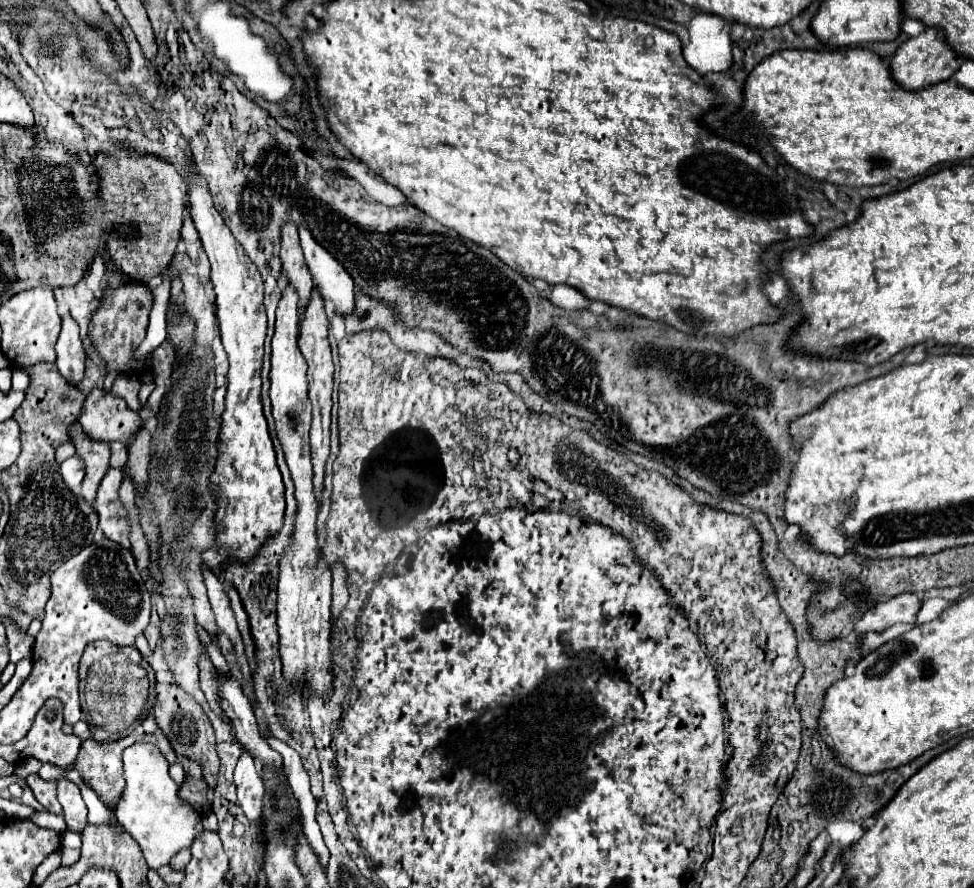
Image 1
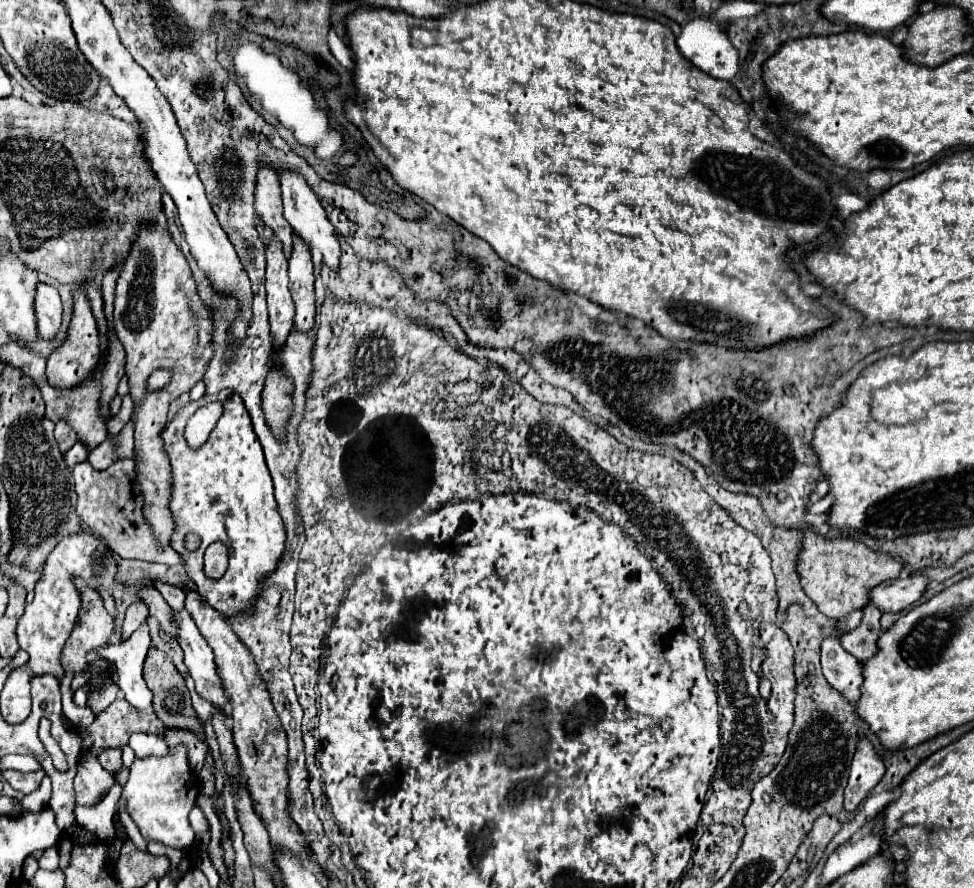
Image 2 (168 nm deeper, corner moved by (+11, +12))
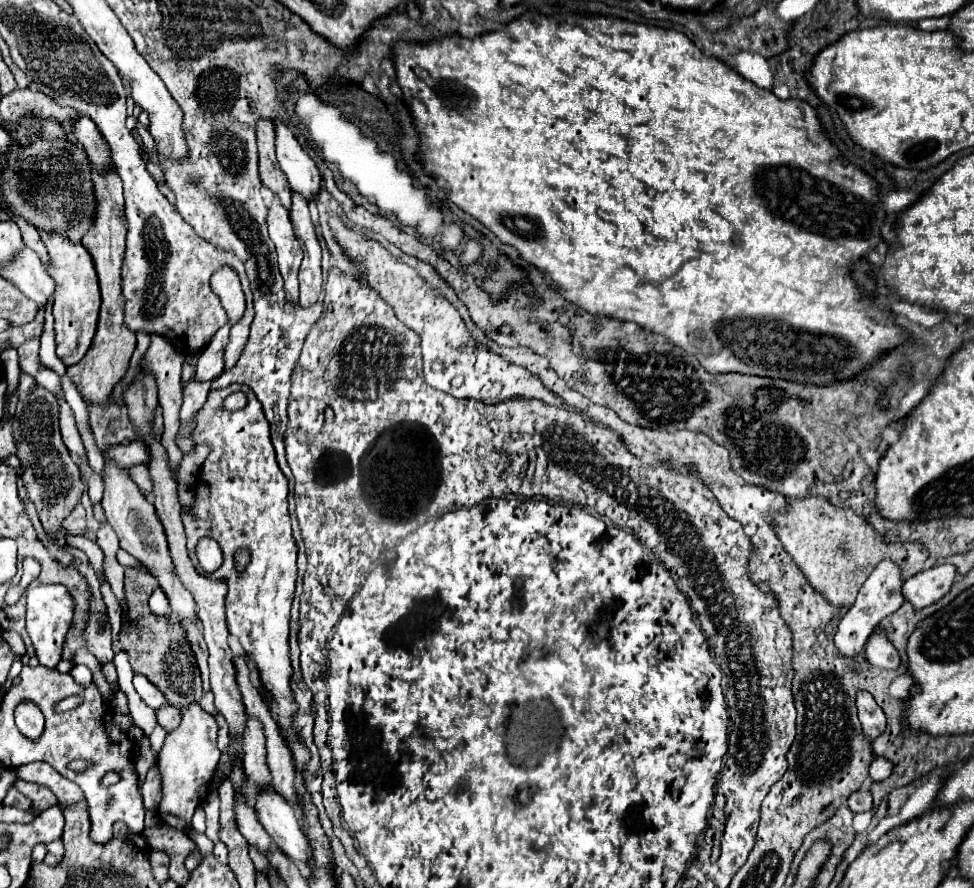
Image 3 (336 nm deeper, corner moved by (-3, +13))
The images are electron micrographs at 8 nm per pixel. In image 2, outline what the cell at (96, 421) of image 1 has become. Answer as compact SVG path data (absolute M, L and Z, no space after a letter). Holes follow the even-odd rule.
M76 289L76 291L72 291L72 299L74 299L74 311L72 311L72 321L70 321L70 327L68 327L68 335L66 335L64 343L50 353L48 363L46 363L48 381L52 385L58 385L58 387L72 387L72 385L80 383L82 379L88 379L94 373L94 369L96 369L96 365L102 357L96 319L90 311L90 303L88 303L86 295L80 289Z

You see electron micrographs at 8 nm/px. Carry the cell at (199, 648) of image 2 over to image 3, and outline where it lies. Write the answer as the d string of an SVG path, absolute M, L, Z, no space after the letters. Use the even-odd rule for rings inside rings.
M106 464L104 482L106 482L106 488L104 488L104 498L102 498L102 508L106 512L108 524L116 530L116 534L120 538L120 548L126 550L128 554L132 554L134 558L138 558L158 578L160 588L168 596L170 608L172 608L172 612L176 612L176 616L198 622L196 620L196 602L194 602L192 594L180 584L180 580L174 574L174 566L172 566L166 536L164 536L164 526L160 524L152 502L138 490L138 486L126 476L124 468L120 468L120 466Z

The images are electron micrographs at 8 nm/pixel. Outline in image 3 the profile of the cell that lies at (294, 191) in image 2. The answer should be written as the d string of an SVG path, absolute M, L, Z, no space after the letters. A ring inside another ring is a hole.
M276 124L276 156L282 172L288 178L292 192L304 196L304 200L316 200L320 196L320 172L314 160L302 150L294 134L282 124Z

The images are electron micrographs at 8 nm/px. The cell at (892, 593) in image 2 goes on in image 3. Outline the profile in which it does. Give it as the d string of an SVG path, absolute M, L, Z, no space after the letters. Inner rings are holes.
M940 564L930 570L918 572L916 576L904 580L902 594L916 610L938 602L954 584L956 568L952 564Z

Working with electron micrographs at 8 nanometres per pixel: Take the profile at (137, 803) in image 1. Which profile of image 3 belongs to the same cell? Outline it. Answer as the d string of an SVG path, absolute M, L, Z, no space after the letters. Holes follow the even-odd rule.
M192 704L182 710L182 724L166 736L158 758L158 768L162 774L162 800L156 812L162 822L184 834L190 834L192 830L192 816L198 804L202 804L210 792L212 776L222 754L216 746L216 732L218 726L214 716L204 712L200 704Z

